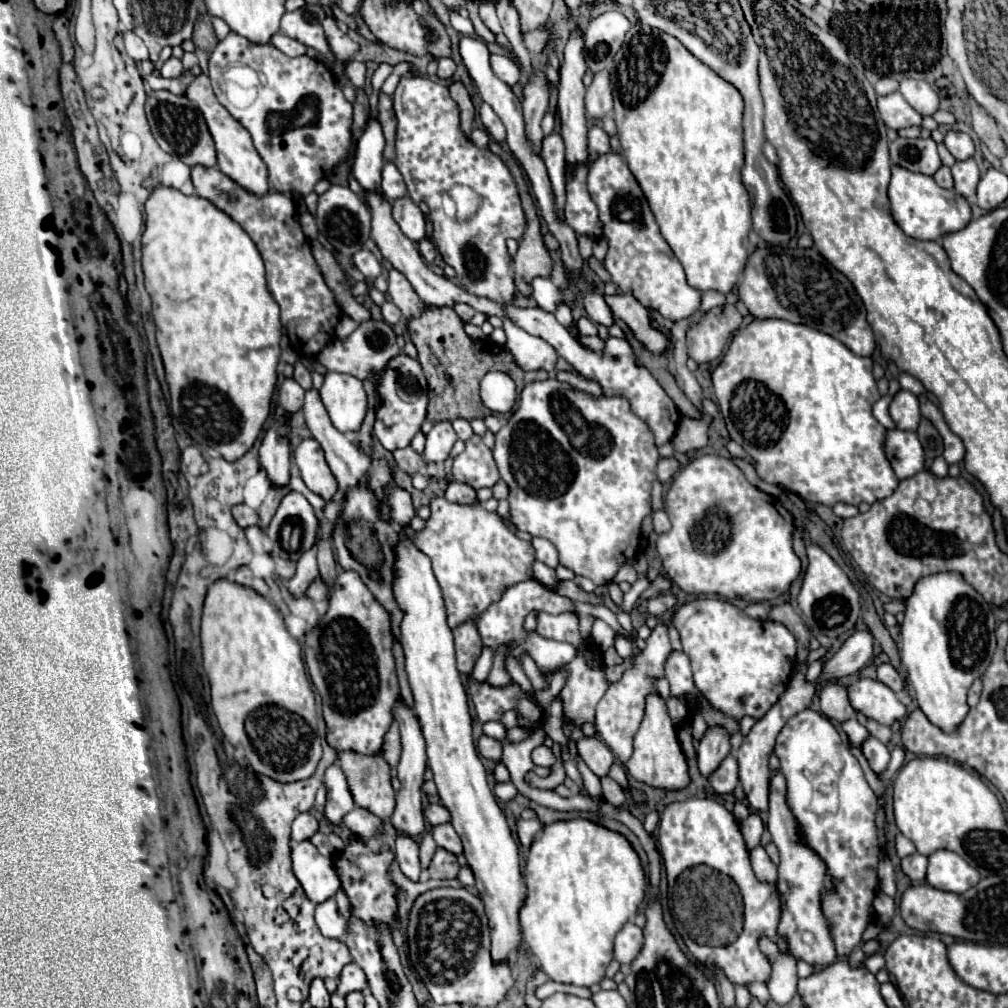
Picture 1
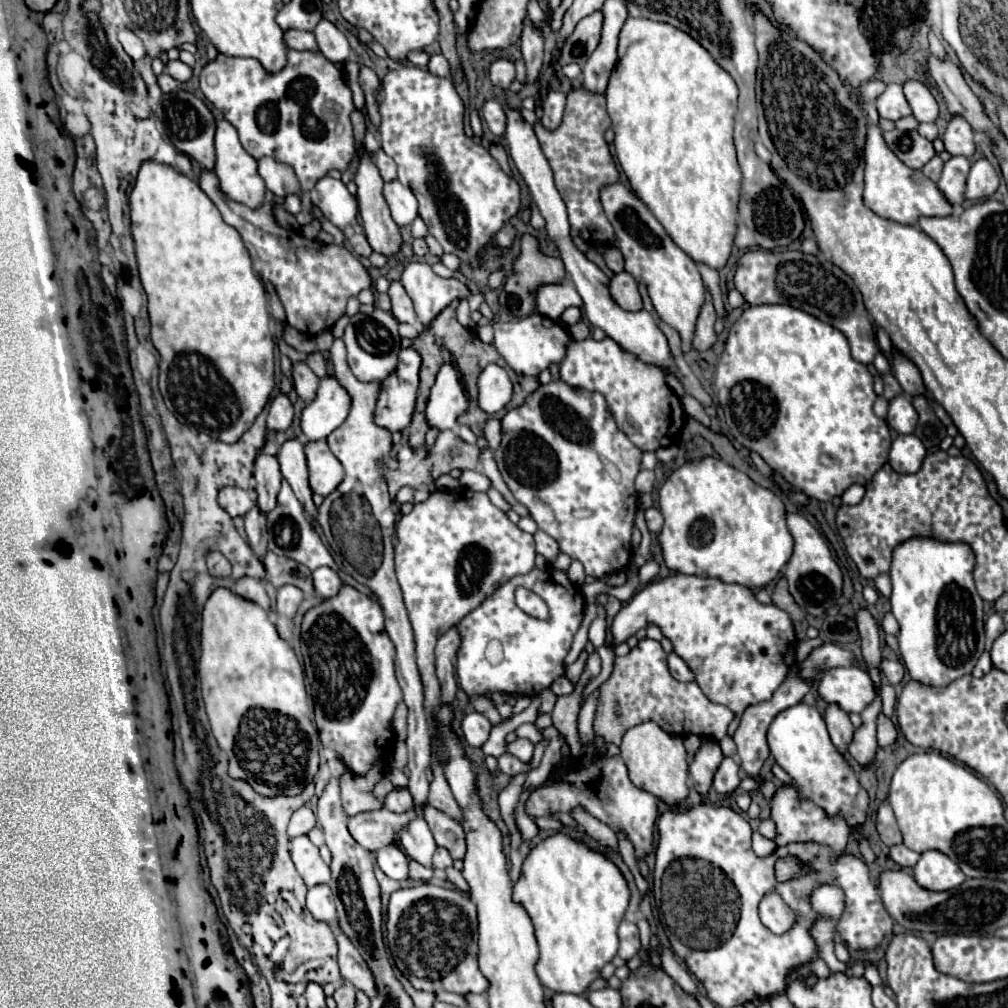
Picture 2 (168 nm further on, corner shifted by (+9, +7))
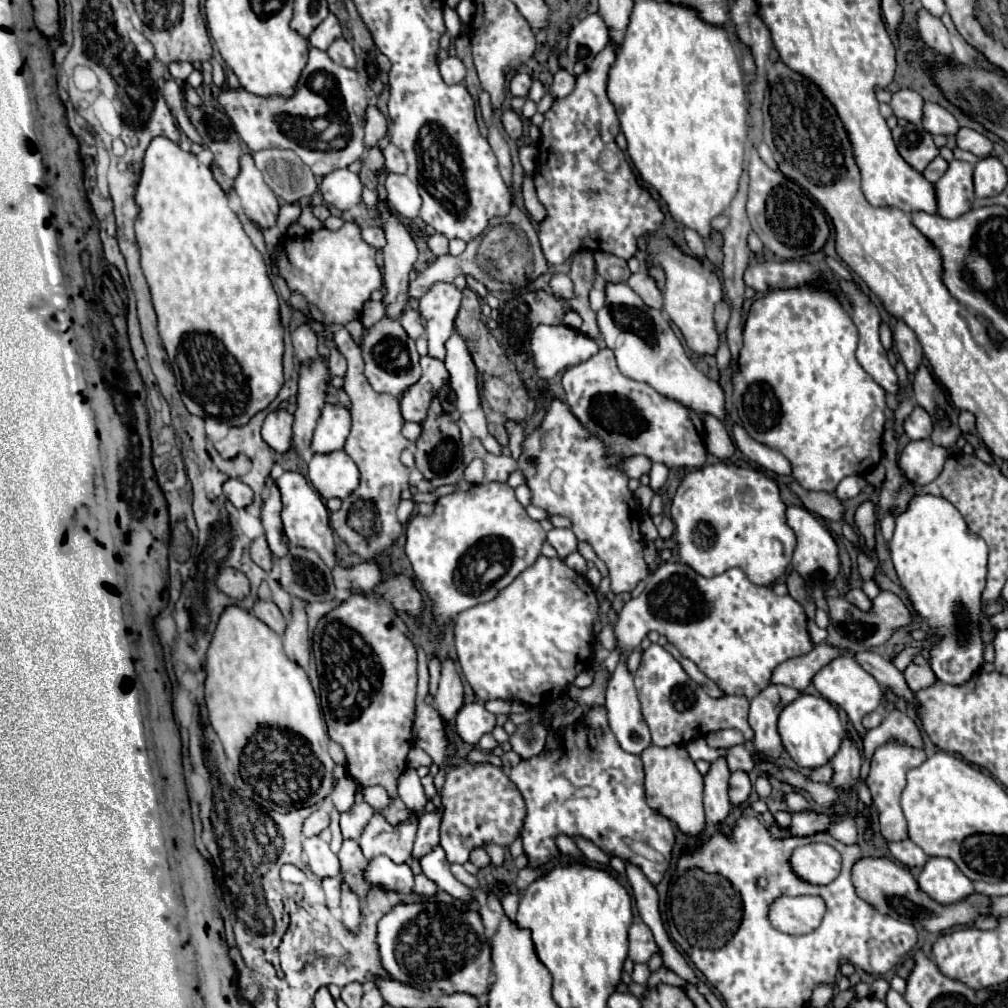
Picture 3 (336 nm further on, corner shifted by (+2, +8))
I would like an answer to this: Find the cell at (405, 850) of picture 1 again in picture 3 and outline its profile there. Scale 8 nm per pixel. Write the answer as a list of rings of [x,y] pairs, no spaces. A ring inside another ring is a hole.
[[[387,856],[373,858],[367,866],[367,882],[389,892],[413,892],[413,872],[407,864],[395,864]]]

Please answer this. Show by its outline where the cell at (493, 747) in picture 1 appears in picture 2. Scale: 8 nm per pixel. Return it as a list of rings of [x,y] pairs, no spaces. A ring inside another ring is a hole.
[[[470,713],[464,717],[462,721],[462,731],[464,731],[464,739],[468,741],[468,745],[472,747],[482,747],[488,741],[490,735],[490,721],[482,715],[482,713]]]

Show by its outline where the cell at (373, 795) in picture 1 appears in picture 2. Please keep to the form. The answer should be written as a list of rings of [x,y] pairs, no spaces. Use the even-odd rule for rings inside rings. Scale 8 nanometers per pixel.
[[[378,761],[368,769],[366,775],[356,775],[354,771],[344,771],[340,775],[342,805],[346,815],[356,815],[370,809],[382,809],[384,801],[374,797],[374,785],[384,777],[384,763]]]

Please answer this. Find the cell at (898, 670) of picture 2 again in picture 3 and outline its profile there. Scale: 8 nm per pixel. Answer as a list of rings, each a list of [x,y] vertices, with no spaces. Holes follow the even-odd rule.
[[[911,664],[905,672],[905,680],[907,680],[907,684],[909,684],[909,688],[911,690],[923,690],[923,688],[927,688],[927,686],[933,686],[935,684],[935,674],[933,674],[933,670],[929,668],[929,666],[917,666],[917,664]]]

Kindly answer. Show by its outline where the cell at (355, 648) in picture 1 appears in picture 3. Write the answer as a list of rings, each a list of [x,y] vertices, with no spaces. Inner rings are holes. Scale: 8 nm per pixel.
[[[353,594],[341,606],[325,614],[313,636],[313,656],[321,680],[321,706],[327,720],[331,740],[339,742],[347,756],[347,774],[363,784],[381,784],[391,802],[381,810],[383,818],[391,824],[409,822],[411,814],[397,794],[397,782],[407,768],[407,752],[413,738],[415,722],[415,698],[417,698],[417,650],[411,638],[407,638],[395,624],[389,608],[377,604],[361,594]]]

